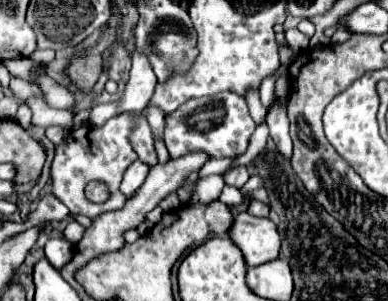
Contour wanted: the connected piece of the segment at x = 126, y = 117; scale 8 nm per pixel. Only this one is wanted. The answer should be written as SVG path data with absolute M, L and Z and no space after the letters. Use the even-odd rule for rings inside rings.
M131 112L131 114L119 114L107 120L101 128L87 122L81 128L71 130L63 138L63 142L55 146L55 158L51 164L53 194L71 210L71 214L85 214L89 218L95 218L97 214L118 210L124 206L127 198L119 191L119 184L127 166L137 160L137 152L129 142L129 132L135 126L135 120L137 116L133 116ZM89 180L103 180L109 184L111 198L105 204L93 204L85 198L83 190L89 184Z

